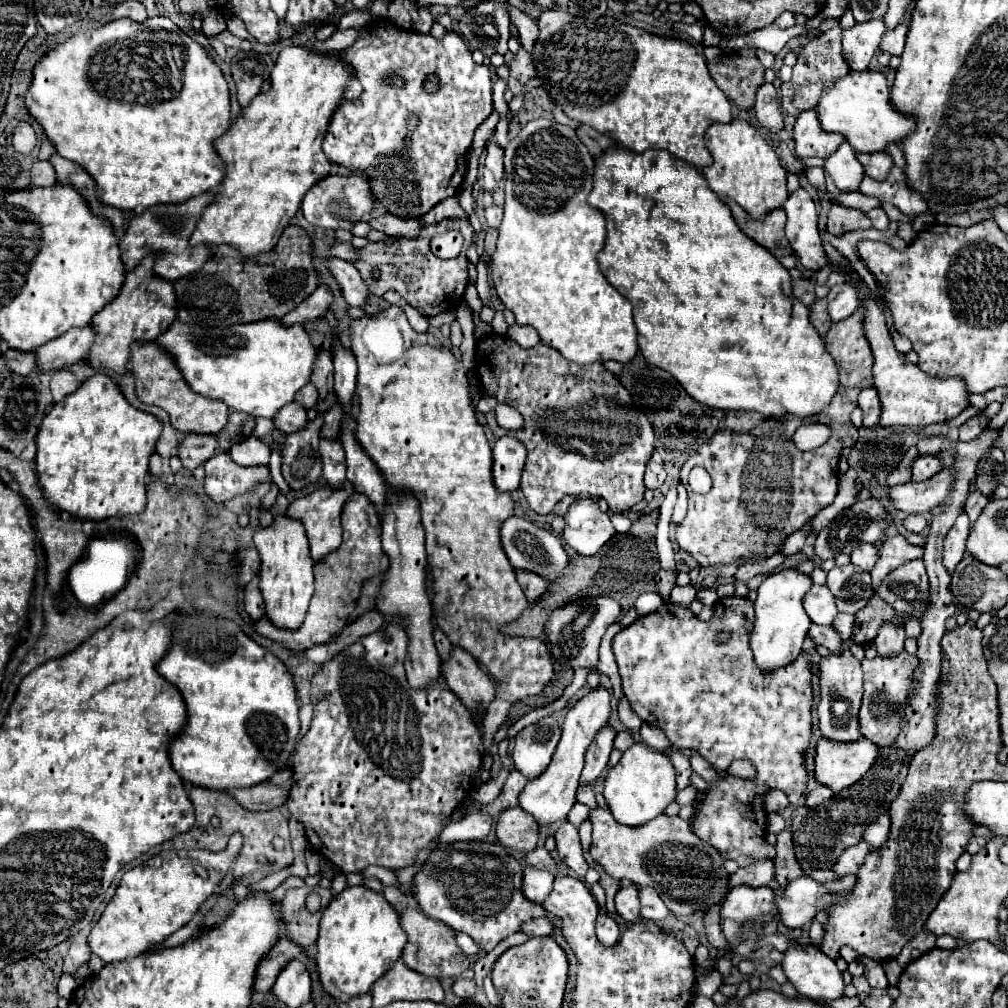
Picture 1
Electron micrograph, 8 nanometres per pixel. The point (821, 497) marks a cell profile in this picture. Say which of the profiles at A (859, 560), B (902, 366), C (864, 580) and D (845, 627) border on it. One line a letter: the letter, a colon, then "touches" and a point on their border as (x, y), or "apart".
A: apart
B: touches (867, 344)
C: apart
D: apart

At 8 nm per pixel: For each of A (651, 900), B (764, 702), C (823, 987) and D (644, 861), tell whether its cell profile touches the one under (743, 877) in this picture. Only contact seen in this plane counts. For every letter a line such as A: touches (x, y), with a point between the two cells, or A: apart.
A: apart
B: touches (756, 861)
C: apart
D: touches (727, 882)

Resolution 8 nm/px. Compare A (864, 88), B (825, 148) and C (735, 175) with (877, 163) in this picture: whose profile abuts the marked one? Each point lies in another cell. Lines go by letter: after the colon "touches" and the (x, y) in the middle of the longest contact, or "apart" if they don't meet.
A: touches (870, 152)
B: apart
C: apart

